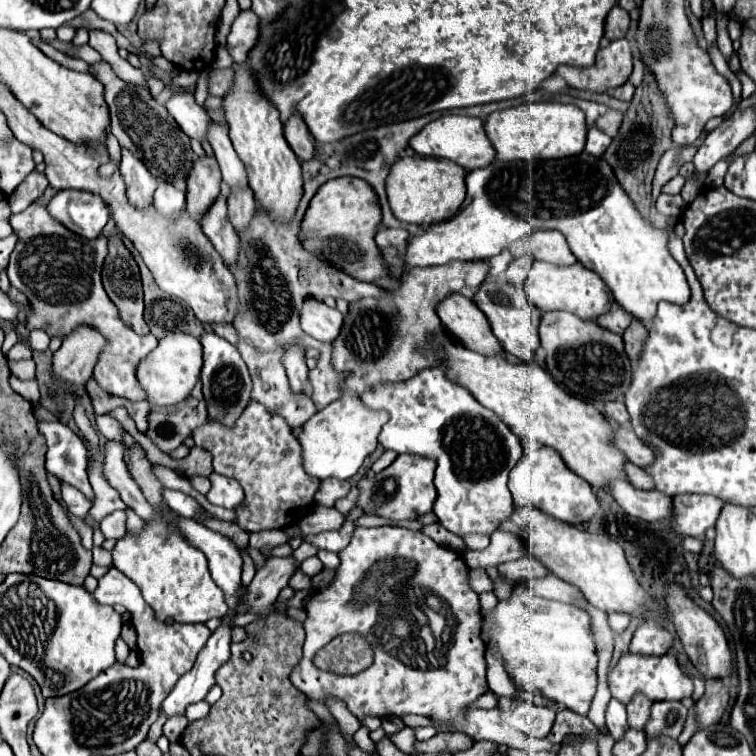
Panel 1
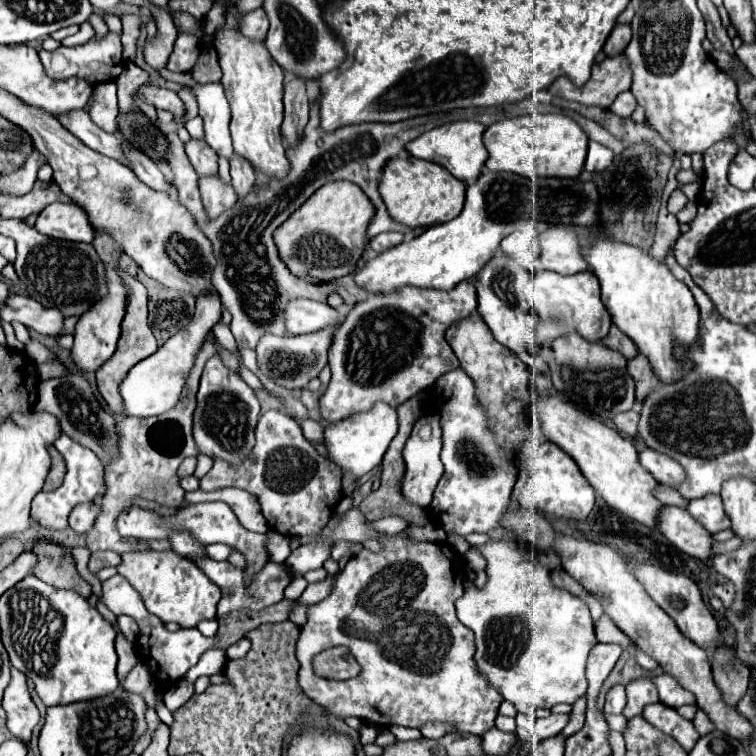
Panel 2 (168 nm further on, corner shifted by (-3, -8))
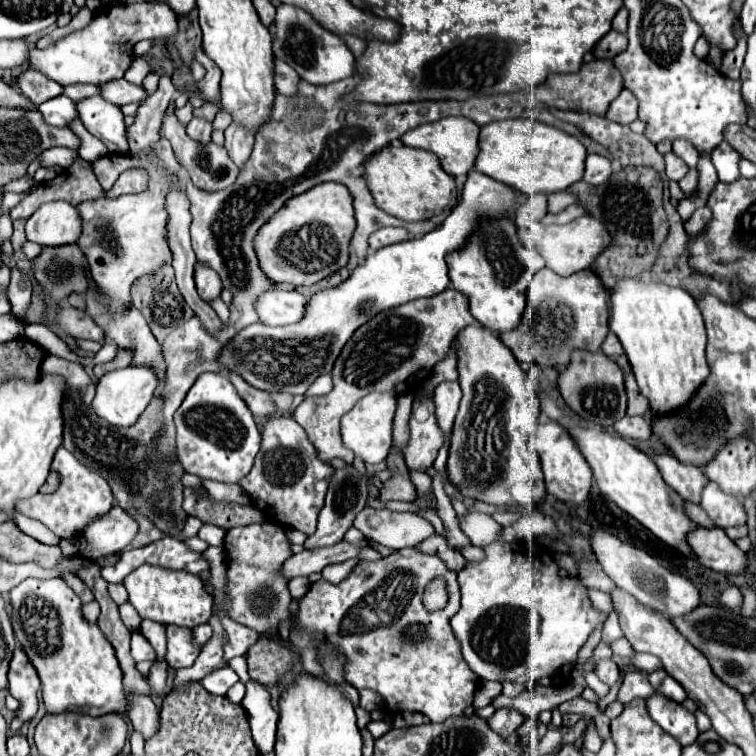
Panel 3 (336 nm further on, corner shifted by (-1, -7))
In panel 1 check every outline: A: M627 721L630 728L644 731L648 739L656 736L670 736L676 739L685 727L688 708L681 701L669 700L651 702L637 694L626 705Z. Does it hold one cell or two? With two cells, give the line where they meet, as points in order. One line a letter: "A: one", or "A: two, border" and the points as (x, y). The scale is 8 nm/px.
A: two, border (651, 702), (649, 717), (644, 725), (644, 730)

